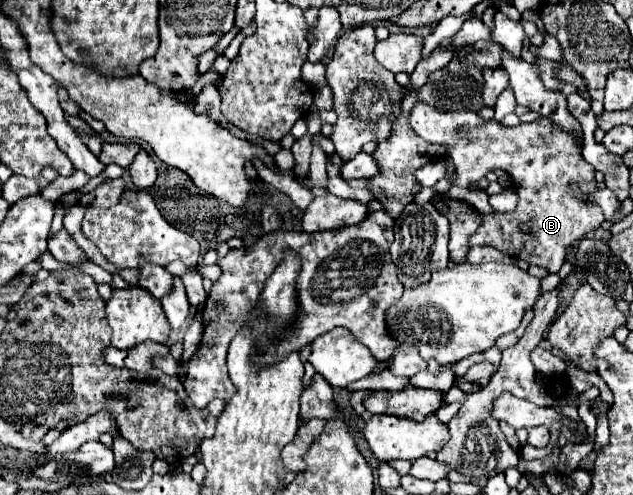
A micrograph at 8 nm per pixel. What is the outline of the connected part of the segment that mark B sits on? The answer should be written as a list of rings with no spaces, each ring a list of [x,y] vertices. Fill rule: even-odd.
[[[417,101],[409,113],[409,125],[425,141],[449,147],[449,157],[456,167],[456,179],[453,185],[467,189],[471,183],[479,182],[482,177],[494,169],[503,169],[513,177],[513,183],[515,183],[515,189],[519,195],[519,203],[517,203],[515,211],[481,215],[483,223],[479,227],[479,231],[471,237],[471,241],[469,241],[471,247],[489,245],[489,247],[495,247],[501,253],[507,253],[507,255],[521,259],[529,265],[539,265],[539,267],[545,267],[549,273],[557,273],[565,261],[567,247],[575,239],[581,239],[585,233],[601,227],[601,223],[605,221],[599,205],[585,201],[585,199],[577,199],[571,193],[571,183],[578,184],[580,188],[596,186],[595,169],[581,157],[581,147],[577,145],[577,141],[573,141],[569,137],[569,133],[553,127],[553,123],[549,123],[547,119],[537,119],[533,123],[519,123],[517,127],[501,127],[497,121],[483,121],[479,115],[475,115],[471,111],[459,111],[459,113],[457,111],[439,111],[437,107]],[[519,223],[529,223],[531,235],[523,235],[519,231]]]

